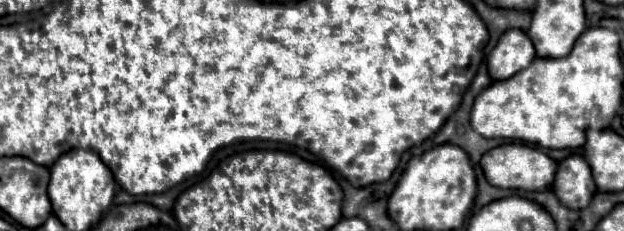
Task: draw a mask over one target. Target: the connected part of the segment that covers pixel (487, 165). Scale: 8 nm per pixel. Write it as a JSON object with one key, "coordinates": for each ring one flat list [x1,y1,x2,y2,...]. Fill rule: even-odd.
{"coordinates":[[505,143,491,151,487,151,481,159,481,169,487,177,487,181,495,187,507,187,507,189,523,189,523,191,541,191,549,189,553,183,553,175,557,171,557,163,547,157,543,151,521,145,521,143]]}

